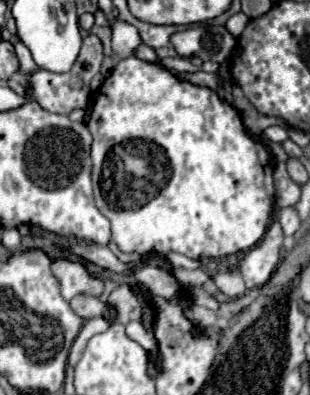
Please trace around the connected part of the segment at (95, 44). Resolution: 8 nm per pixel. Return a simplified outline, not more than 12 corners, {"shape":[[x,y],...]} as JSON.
{"shape":[[96,35],[66,73],[34,69],[30,99],[42,109],[70,115],[84,109],[90,81],[104,51]]}

